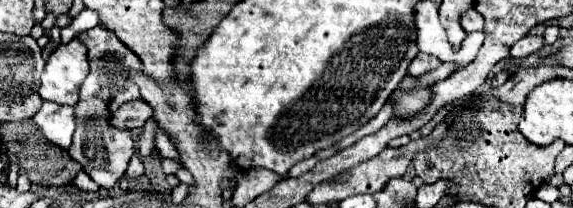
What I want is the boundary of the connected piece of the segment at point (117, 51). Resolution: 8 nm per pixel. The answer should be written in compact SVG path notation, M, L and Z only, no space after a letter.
M95 26L87 32L81 32L77 36L85 48L87 48L87 58L89 58L89 74L81 86L81 96L79 102L75 104L75 118L77 118L77 128L73 134L73 144L69 148L69 156L77 160L83 170L91 176L93 182L97 182L101 188L113 188L121 176L127 170L129 158L135 154L135 142L131 136L131 130L117 130L109 124L109 98L113 94L113 88L123 84L125 80L131 80L127 76L127 70L133 68L141 72L141 60L125 46L117 36L103 26Z

